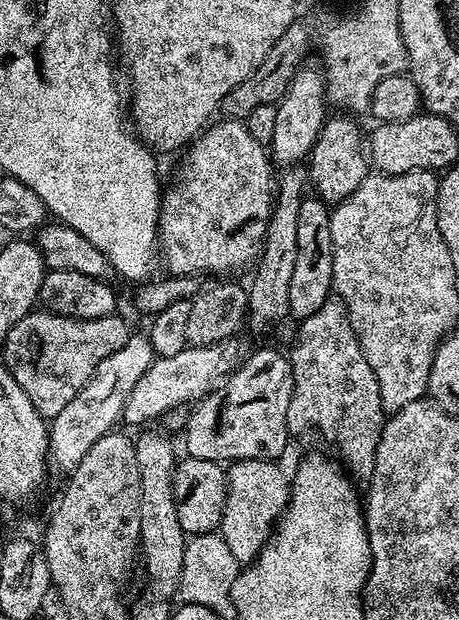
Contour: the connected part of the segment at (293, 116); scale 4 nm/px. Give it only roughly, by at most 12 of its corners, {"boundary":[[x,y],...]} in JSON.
{"boundary":[[301,66],[278,115],[270,160],[311,157],[326,119],[323,71]]}

